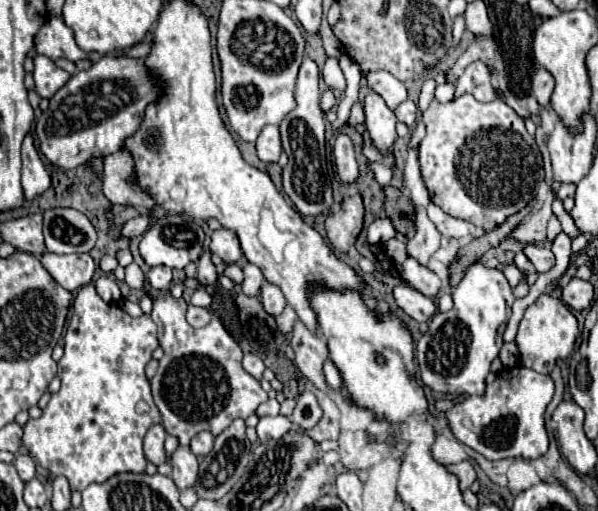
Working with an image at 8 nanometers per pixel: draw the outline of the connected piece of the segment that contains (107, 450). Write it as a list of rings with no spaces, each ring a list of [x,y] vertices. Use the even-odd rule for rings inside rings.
[[[94,284],[82,286],[72,302],[72,318],[63,337],[64,354],[58,362],[62,388],[50,398],[42,416],[24,426],[24,446],[30,456],[50,474],[66,476],[72,490],[84,490],[88,484],[104,482],[120,472],[144,472],[146,458],[142,454],[142,440],[148,428],[160,422],[160,412],[152,400],[150,384],[144,374],[152,350],[156,348],[156,324],[152,324],[148,314],[132,318],[118,304],[104,302]],[[140,402],[146,404],[144,414],[138,410]]]

